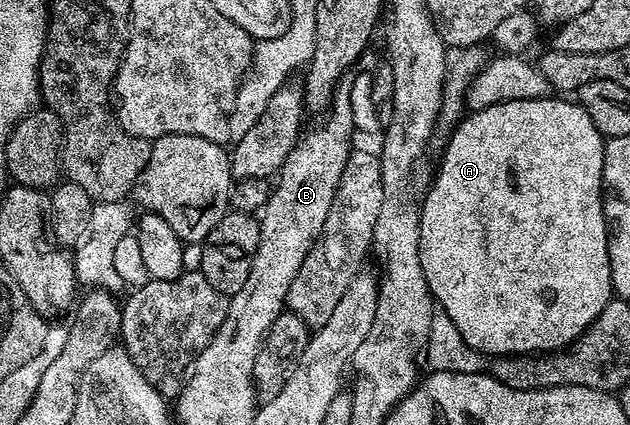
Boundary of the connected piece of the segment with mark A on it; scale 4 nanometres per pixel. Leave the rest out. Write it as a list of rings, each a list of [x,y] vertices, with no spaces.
[[[548,96],[546,98],[526,98],[525,100],[505,100],[493,104],[484,110],[468,113],[460,121],[459,125],[451,131],[446,139],[447,147],[443,150],[443,159],[439,162],[439,171],[435,174],[435,183],[427,190],[427,195],[422,195],[419,207],[419,255],[421,256],[421,272],[425,276],[425,284],[429,284],[429,292],[435,299],[438,309],[453,320],[457,326],[457,332],[461,332],[463,343],[483,356],[498,356],[500,354],[529,354],[532,356],[542,355],[544,352],[558,352],[571,345],[576,338],[580,338],[587,331],[587,327],[593,324],[601,316],[601,312],[612,301],[611,269],[609,268],[609,244],[607,243],[607,217],[603,211],[603,147],[605,139],[603,133],[593,124],[589,112],[579,106],[578,101],[566,102],[563,96]]]

